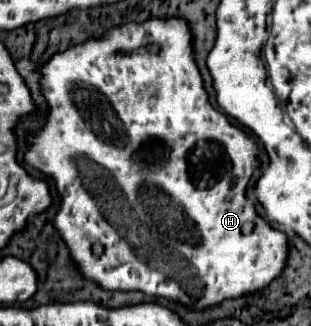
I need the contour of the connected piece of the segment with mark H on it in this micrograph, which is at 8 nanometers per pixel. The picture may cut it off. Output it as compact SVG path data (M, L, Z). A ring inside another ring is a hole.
M151 19L151 21L145 21L145 23L141 23L141 25L129 23L129 25L111 29L103 39L91 39L91 41L87 41L87 43L81 43L81 45L77 45L77 47L71 47L71 49L67 49L67 51L63 51L63 53L53 55L53 59L41 69L41 77L43 77L43 89L45 89L45 97L47 97L47 101L49 101L51 111L49 111L49 121L47 121L47 125L45 125L41 131L31 133L31 139L29 139L29 141L31 141L31 153L25 153L25 161L27 161L29 165L33 165L35 169L41 169L45 175L49 175L49 177L55 179L57 191L59 191L61 197L63 197L63 205L59 207L59 213L55 215L55 227L57 227L57 231L63 235L63 241L67 243L67 247L69 247L69 251L71 251L71 257L73 257L73 261L79 265L79 271L83 273L83 277L87 277L87 279L91 279L91 281L97 281L103 289L109 289L109 291L133 291L133 289L135 289L135 291L143 291L143 293L147 293L147 295L161 295L161 297L165 297L165 299L175 299L175 301L179 301L179 303L183 303L183 305L187 305L187 307L193 307L193 309L205 309L205 307L211 307L211 305L221 303L221 301L225 301L225 299L237 299L239 295L247 295L247 293L251 293L251 291L259 291L259 289L263 289L265 285L269 285L275 277L279 277L279 271L283 271L283 259L287 259L287 237L285 237L283 233L271 229L269 223L267 223L263 217L257 215L255 207L253 207L251 201L245 197L245 187L247 187L247 183L249 183L253 171L255 171L257 165L259 165L259 163L257 163L257 145L255 145L239 127L231 125L229 119L227 119L221 111L217 111L217 109L211 107L211 103L209 103L209 99L207 99L207 93L205 93L205 89L203 89L203 83L201 83L201 73L199 73L199 69L197 69L197 65L195 65L195 59L193 59L191 33L189 33L189 27L187 27L187 23L185 23L183 19L169 19L169 21L165 21L165 19ZM97 241L101 243L103 249L97 249L97 251L95 251L95 243L97 243Z

